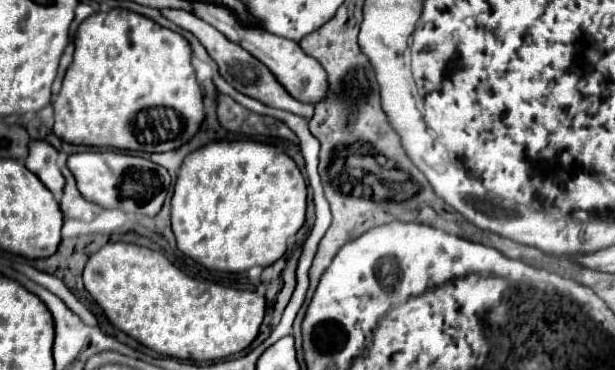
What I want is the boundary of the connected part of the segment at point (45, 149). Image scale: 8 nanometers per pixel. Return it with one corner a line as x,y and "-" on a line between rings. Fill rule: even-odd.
35,140
31,142
31,156
23,164
53,192
55,200
61,200
65,178
57,166
57,156
59,152
51,144

